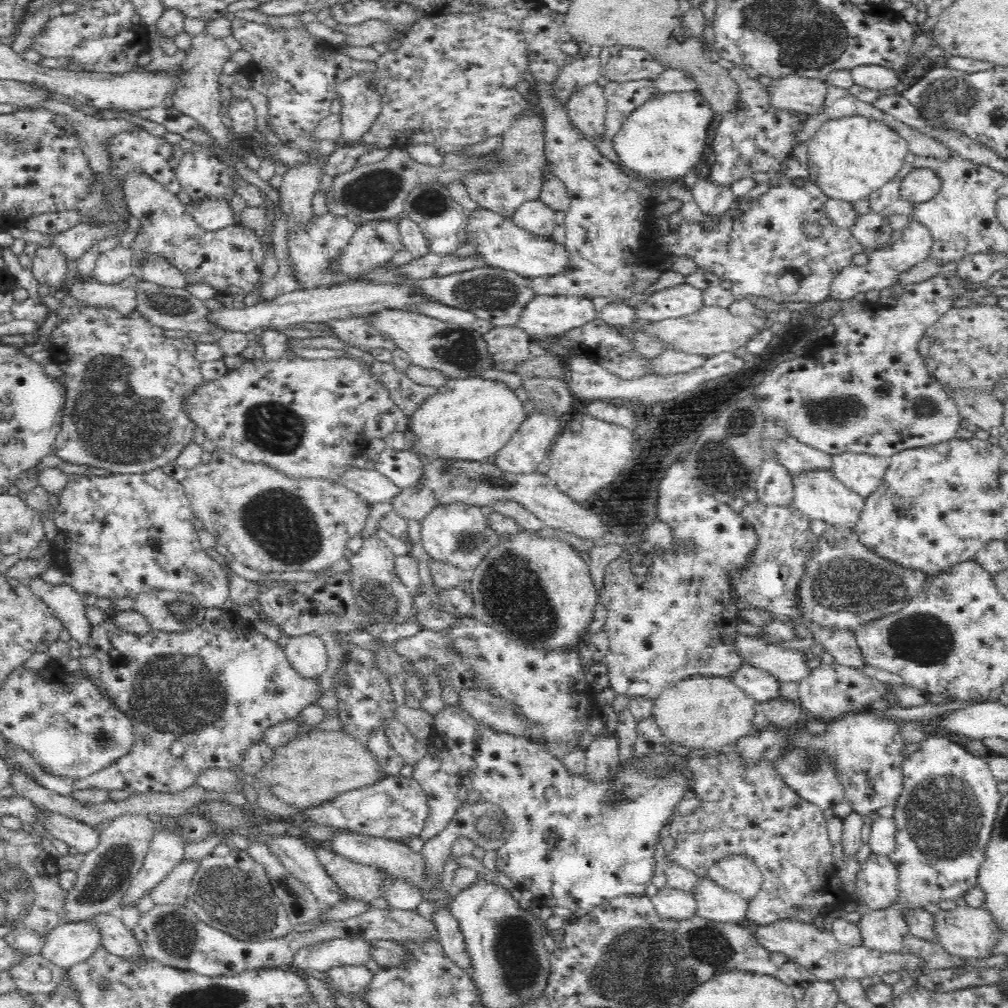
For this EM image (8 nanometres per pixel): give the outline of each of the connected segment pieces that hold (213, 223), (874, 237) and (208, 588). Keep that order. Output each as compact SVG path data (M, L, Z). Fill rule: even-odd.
M205 199L185 206L187 213L204 230L216 231L234 222L233 205L221 199Z
M866 212L859 214L855 218L855 224L849 228L850 233L856 241L860 242L865 248L882 249L891 241L892 228L888 217L876 214L874 212Z
M161 468L145 473L110 473L106 474L106 476L66 473L65 483L58 497L58 506L55 508L52 516L52 524L54 524L56 534L54 534L53 543L50 545L50 553L52 560L54 560L51 565L62 576L62 582L72 586L82 596L94 594L98 597L106 598L111 598L111 596L130 596L131 598L131 596L134 596L141 590L166 588L193 594L194 598L204 607L222 607L229 604L229 588L225 574L222 572L220 565L200 546L198 531L195 531L194 525L192 525L192 518L194 516L189 507L189 500L186 496L185 488L180 481L164 473L164 470Z

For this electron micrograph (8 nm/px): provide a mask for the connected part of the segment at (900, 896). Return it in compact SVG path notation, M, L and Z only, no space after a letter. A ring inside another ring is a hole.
M928 736L920 748L904 760L903 788L894 804L891 819L895 824L893 832L894 848L889 852L890 860L897 872L895 899L884 908L866 911L861 915L858 926L863 945L886 952L902 952L908 938L913 936L908 922L910 910L926 908L928 904L940 904L944 900L964 897L966 892L979 886L980 868L985 860L986 850L994 830L998 809L1002 799L998 782L991 773L989 762L976 756L966 747L948 736Z

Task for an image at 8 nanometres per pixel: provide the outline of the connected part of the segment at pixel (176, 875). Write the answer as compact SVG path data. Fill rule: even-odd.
M185 859L175 866L168 876L157 884L150 892L150 898L155 905L184 905L186 904L189 882L196 870L197 862Z

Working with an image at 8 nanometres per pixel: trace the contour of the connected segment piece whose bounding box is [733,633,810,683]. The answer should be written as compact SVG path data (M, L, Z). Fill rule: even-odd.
M736 634L734 637L735 654L743 664L751 665L768 672L778 683L800 682L810 672L807 659L783 643L766 645L758 637Z

